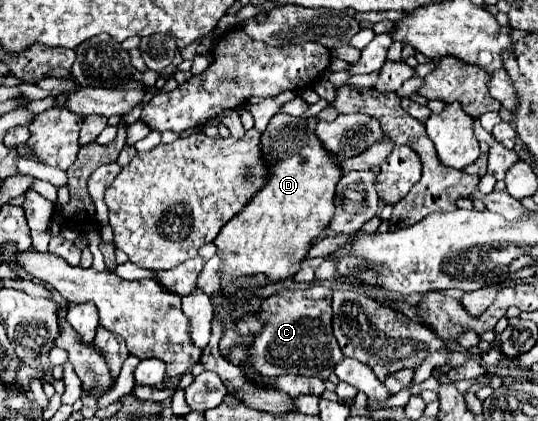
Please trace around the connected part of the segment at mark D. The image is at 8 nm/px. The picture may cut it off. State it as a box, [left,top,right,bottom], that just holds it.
[215,113,343,295]

